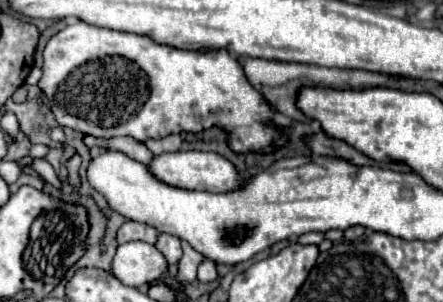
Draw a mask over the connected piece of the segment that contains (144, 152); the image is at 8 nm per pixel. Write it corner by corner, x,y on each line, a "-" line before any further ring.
112,137
112,139
94,139
92,141
98,149
106,149
106,151
122,151
124,155
132,157
134,161
140,163
150,163
152,153
148,151
148,147
142,141
136,141
132,137

